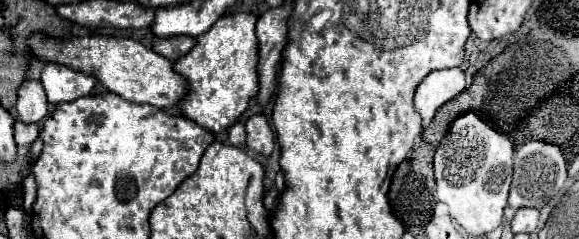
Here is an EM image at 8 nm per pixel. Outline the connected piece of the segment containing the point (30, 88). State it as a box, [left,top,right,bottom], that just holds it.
[17,80,47,124]

